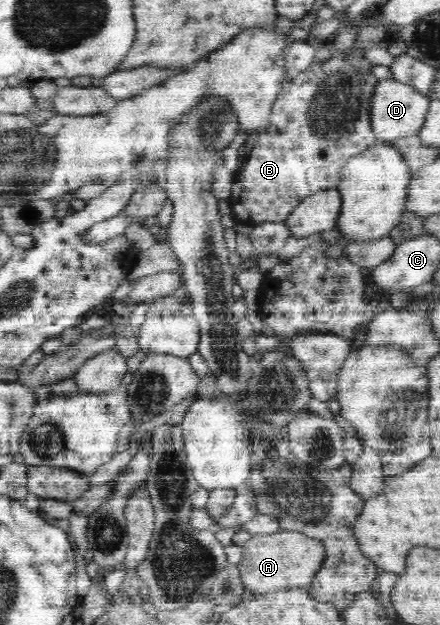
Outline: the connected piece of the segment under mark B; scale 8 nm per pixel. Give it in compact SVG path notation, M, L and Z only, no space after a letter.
M353 44L350 49L346 51L336 51L332 53L326 61L318 63L318 61L312 61L308 66L308 69L304 71L293 73L288 75L285 81L282 83L278 94L272 103L271 114L269 117L269 123L276 126L276 133L264 133L260 135L258 140L249 145L249 151L245 157L245 164L240 169L237 169L234 174L234 179L231 187L231 193L227 198L229 206L231 207L232 216L239 223L244 224L261 224L264 222L285 222L288 219L290 213L292 213L302 200L305 200L310 194L320 192L321 190L336 188L342 179L341 171L352 156L362 153L362 150L370 145L374 145L376 141L376 132L373 128L373 97L377 93L378 83L380 83L379 77L376 77L373 72L374 63L371 63L366 58L366 51L371 49L356 49L356 45Z

